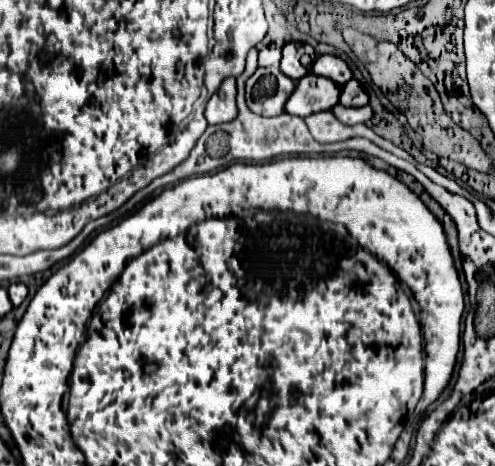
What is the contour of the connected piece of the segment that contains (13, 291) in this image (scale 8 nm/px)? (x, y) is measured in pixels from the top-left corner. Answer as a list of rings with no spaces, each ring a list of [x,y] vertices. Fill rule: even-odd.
[[[12,284],[12,286],[8,288],[8,292],[10,292],[10,300],[12,300],[14,308],[18,308],[18,306],[24,302],[24,298],[26,298],[28,288],[26,288],[24,284]]]

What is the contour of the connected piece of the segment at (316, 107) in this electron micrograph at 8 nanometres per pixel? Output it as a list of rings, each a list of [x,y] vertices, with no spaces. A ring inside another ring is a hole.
[[[310,72],[296,82],[296,88],[286,102],[286,112],[306,118],[314,112],[330,110],[338,104],[338,94],[336,82]]]

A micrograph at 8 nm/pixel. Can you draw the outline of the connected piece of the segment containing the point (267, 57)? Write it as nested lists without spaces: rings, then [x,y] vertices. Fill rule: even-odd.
[[[264,48],[258,56],[260,66],[278,66],[280,64],[280,50],[278,48]]]

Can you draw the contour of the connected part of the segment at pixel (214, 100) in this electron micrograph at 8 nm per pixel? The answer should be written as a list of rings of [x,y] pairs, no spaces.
[[[226,78],[218,92],[210,98],[206,112],[208,124],[222,124],[236,118],[236,78]]]

